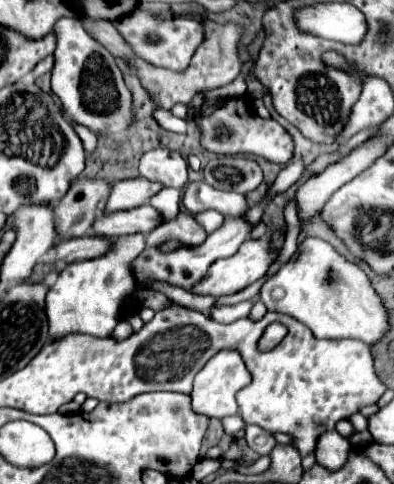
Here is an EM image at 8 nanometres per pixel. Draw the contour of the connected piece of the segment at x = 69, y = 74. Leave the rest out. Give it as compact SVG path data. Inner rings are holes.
M75 17L59 19L55 29L57 49L51 89L61 99L63 111L75 123L81 123L91 131L119 135L131 123L131 93L123 83L121 69L117 67L117 57L113 57L113 53L89 37Z

